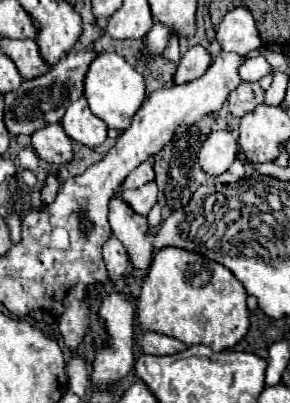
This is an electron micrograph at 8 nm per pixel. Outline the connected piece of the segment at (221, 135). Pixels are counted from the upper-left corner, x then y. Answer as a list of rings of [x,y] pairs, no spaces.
[[[217,130],[207,136],[199,150],[199,166],[209,176],[223,174],[237,156],[237,140],[229,130]]]

